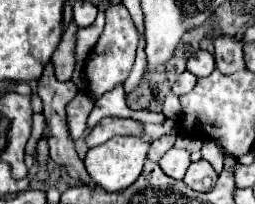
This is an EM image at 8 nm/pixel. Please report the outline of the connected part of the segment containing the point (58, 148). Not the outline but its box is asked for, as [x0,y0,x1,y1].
[37,64,93,184]

